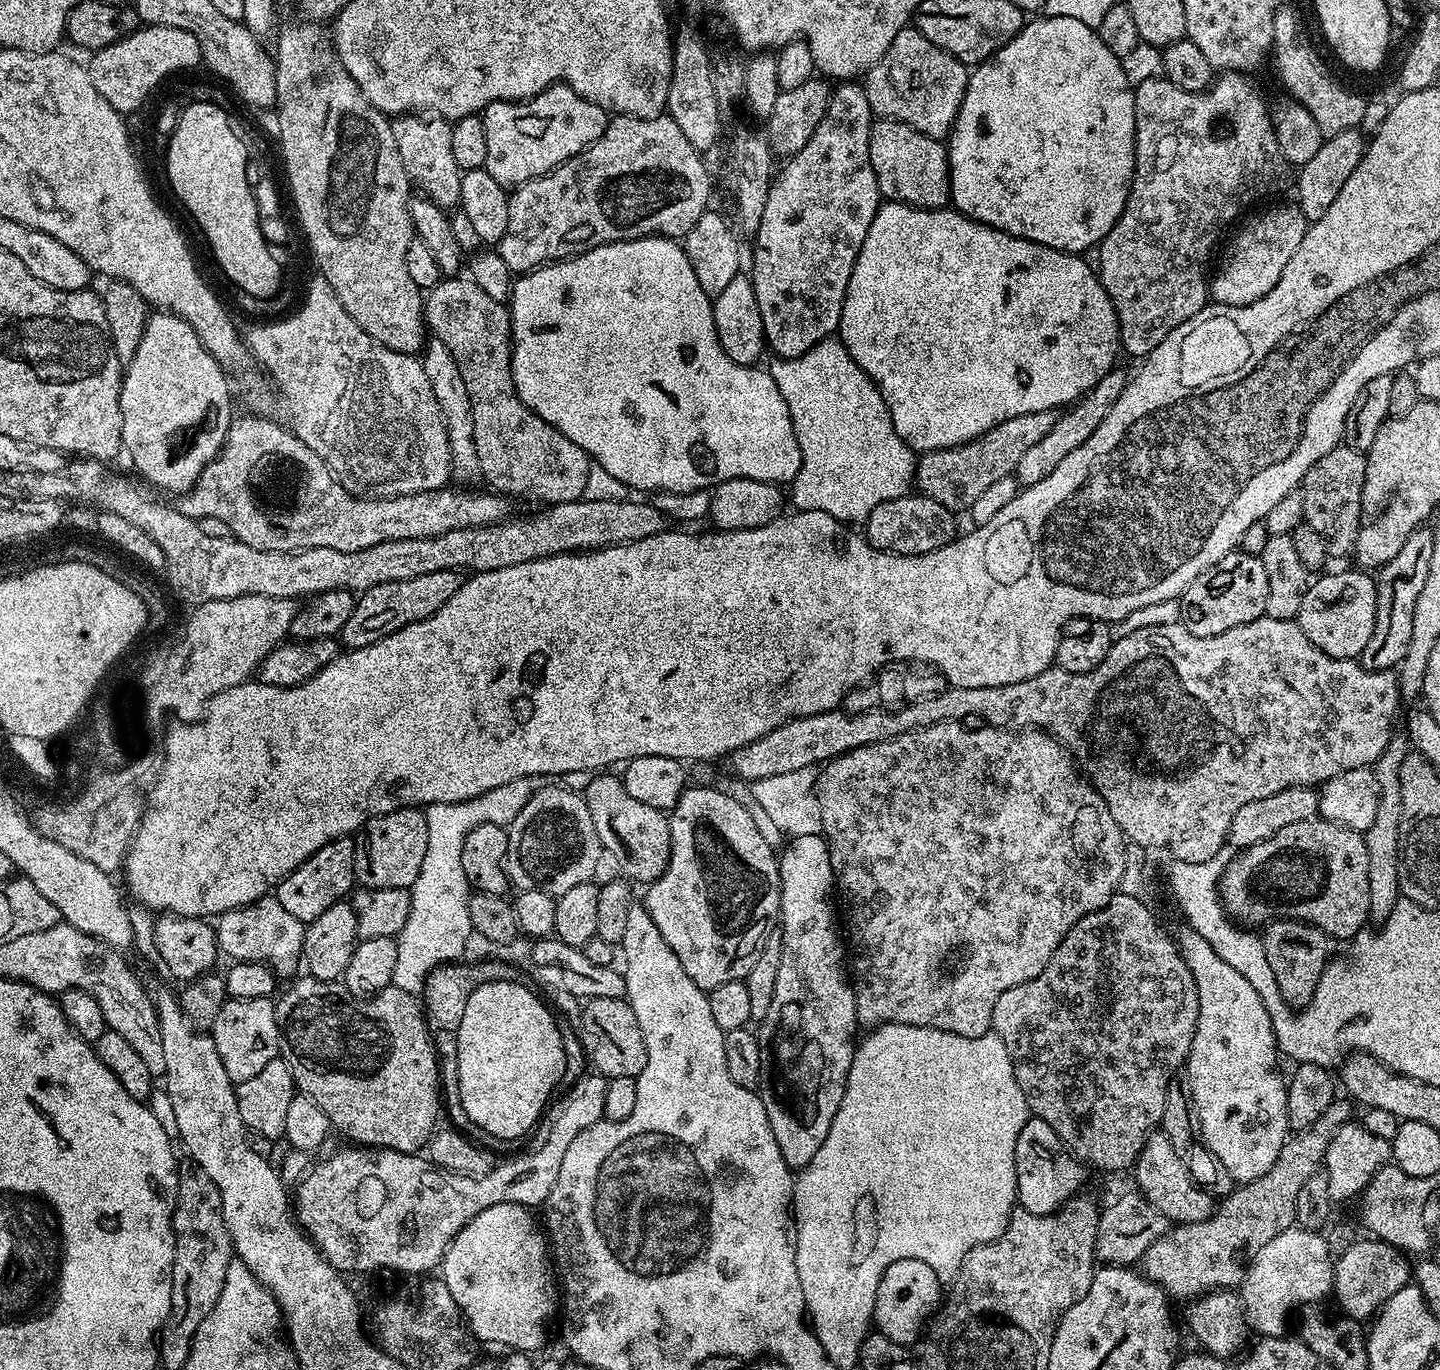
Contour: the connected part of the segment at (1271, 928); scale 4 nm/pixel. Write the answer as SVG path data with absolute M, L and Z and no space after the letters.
M1274 920L1263 929L1262 939L1266 958L1270 961L1270 971L1282 998L1290 1007L1302 1010L1314 998L1318 982L1327 966L1330 953L1330 938L1318 926L1301 920Z

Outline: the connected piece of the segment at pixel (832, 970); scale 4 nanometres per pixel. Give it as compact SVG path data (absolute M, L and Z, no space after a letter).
M802 834L793 836L787 841L784 853L779 853L780 862L780 919L778 930L782 934L782 958L778 966L778 982L774 986L774 1002L770 1002L770 1010L766 1010L766 1018L759 1021L758 1035L760 1047L764 1054L766 1071L762 1076L762 1099L766 1106L766 1114L770 1118L770 1130L774 1130L774 1138L778 1141L778 1150L782 1150L782 1158L786 1158L788 1167L799 1170L818 1154L822 1142L826 1142L826 1134L830 1130L830 1122L834 1122L834 1114L838 1114L838 1106L842 1106L844 1091L848 1085L848 1075L852 1072L852 1059L858 1047L858 1021L856 1019L856 994L850 983L850 972L846 967L846 948L842 943L842 936L836 933L836 916L832 913L832 896L834 900L834 877L832 875L832 863L830 862L830 850L828 841L823 835Z

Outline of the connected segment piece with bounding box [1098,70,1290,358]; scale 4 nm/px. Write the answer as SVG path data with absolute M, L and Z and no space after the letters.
M1228 70L1213 79L1207 92L1184 92L1178 86L1174 86L1163 78L1147 80L1135 85L1136 161L1134 162L1132 184L1128 188L1126 206L1122 210L1118 222L1114 222L1110 234L1106 234L1106 238L1100 241L1098 245L1098 253L1100 252L1098 275L1116 311L1116 321L1120 323L1120 346L1125 353L1128 351L1130 355L1137 356L1137 358L1150 355L1154 346L1158 346L1158 342L1162 342L1162 338L1166 338L1166 334L1170 334L1170 330L1182 326L1182 322L1186 322L1186 318L1194 318L1194 314L1198 314L1198 310L1202 310L1205 304L1209 303L1210 264L1208 268L1207 260L1222 230L1252 202L1280 191L1287 182L1289 185L1290 176L1288 180L1288 172L1290 172L1290 166L1285 163L1284 157L1274 149L1269 105L1266 106L1259 88L1248 79L1250 78L1245 73Z

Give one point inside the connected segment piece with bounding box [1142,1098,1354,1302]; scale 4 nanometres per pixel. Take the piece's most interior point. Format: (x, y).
(1191, 1259)

